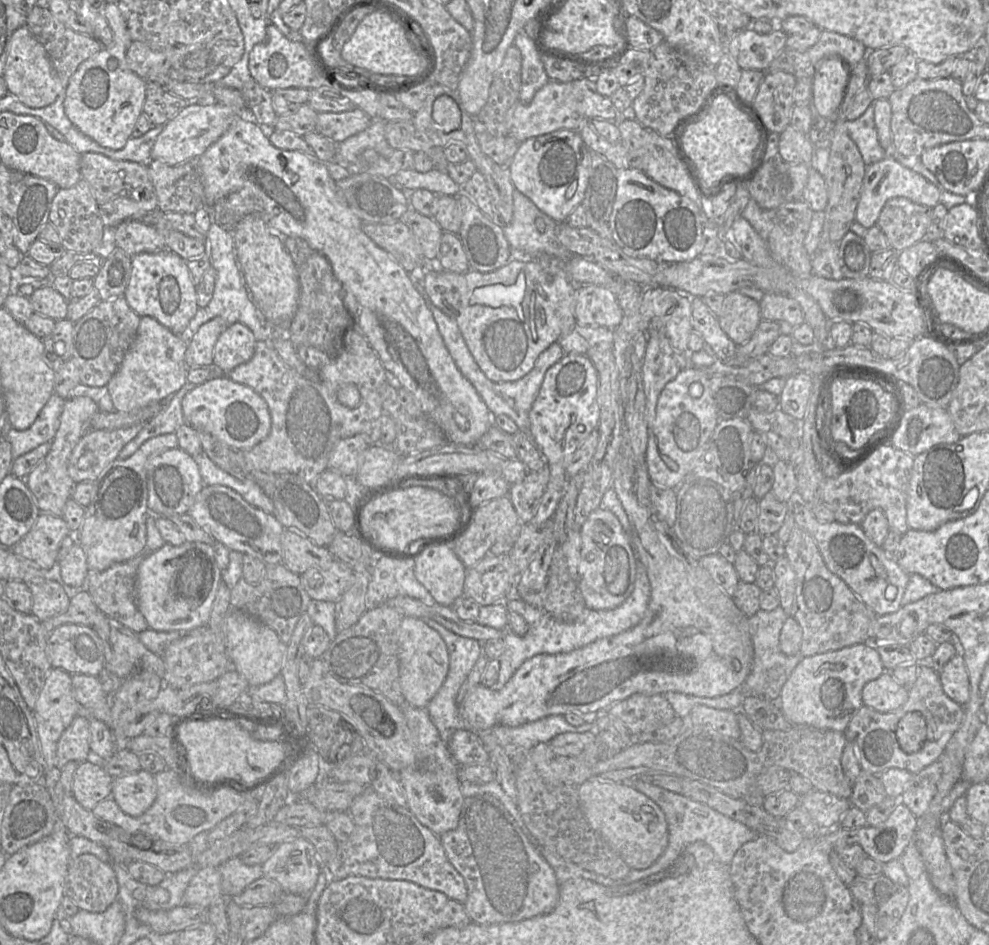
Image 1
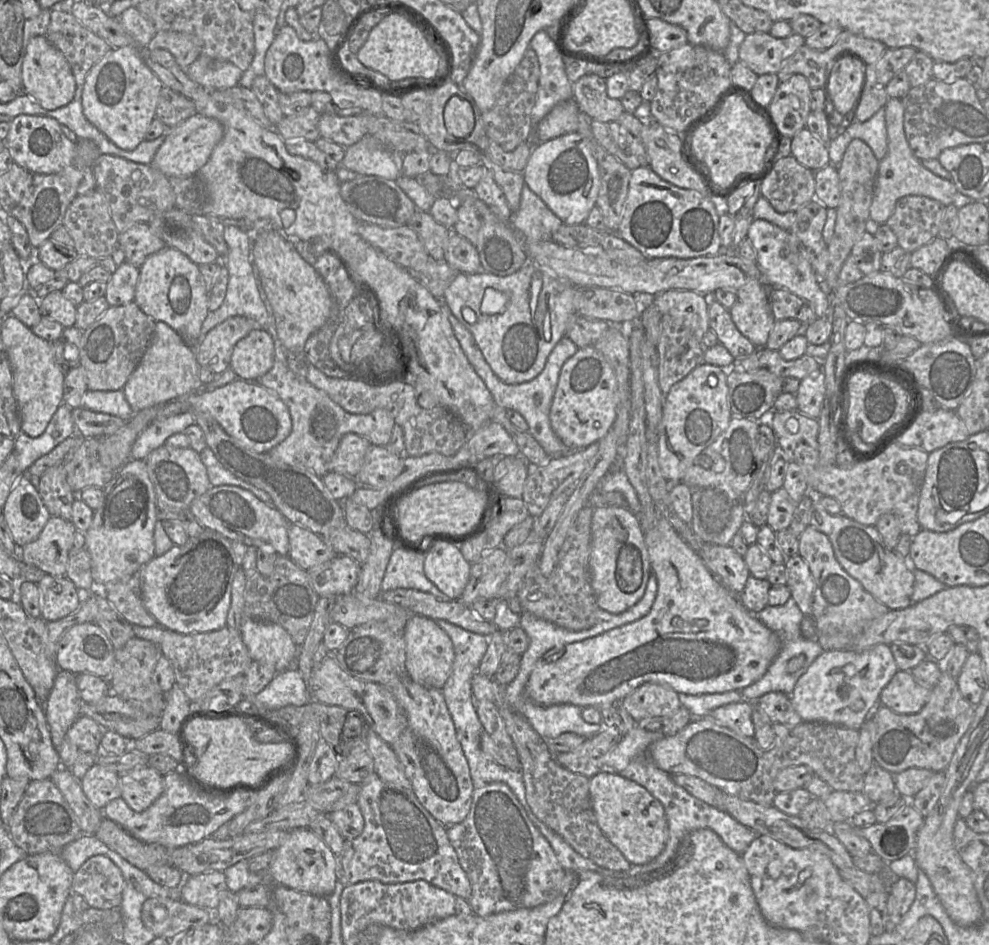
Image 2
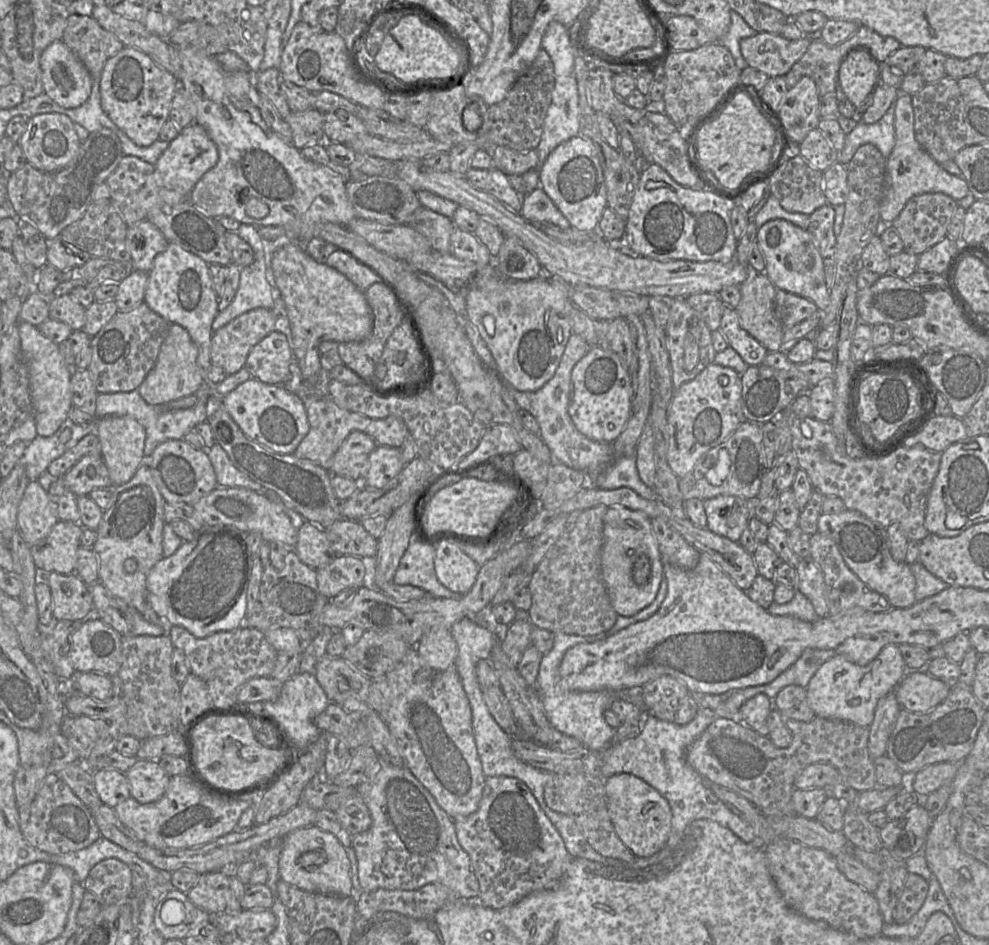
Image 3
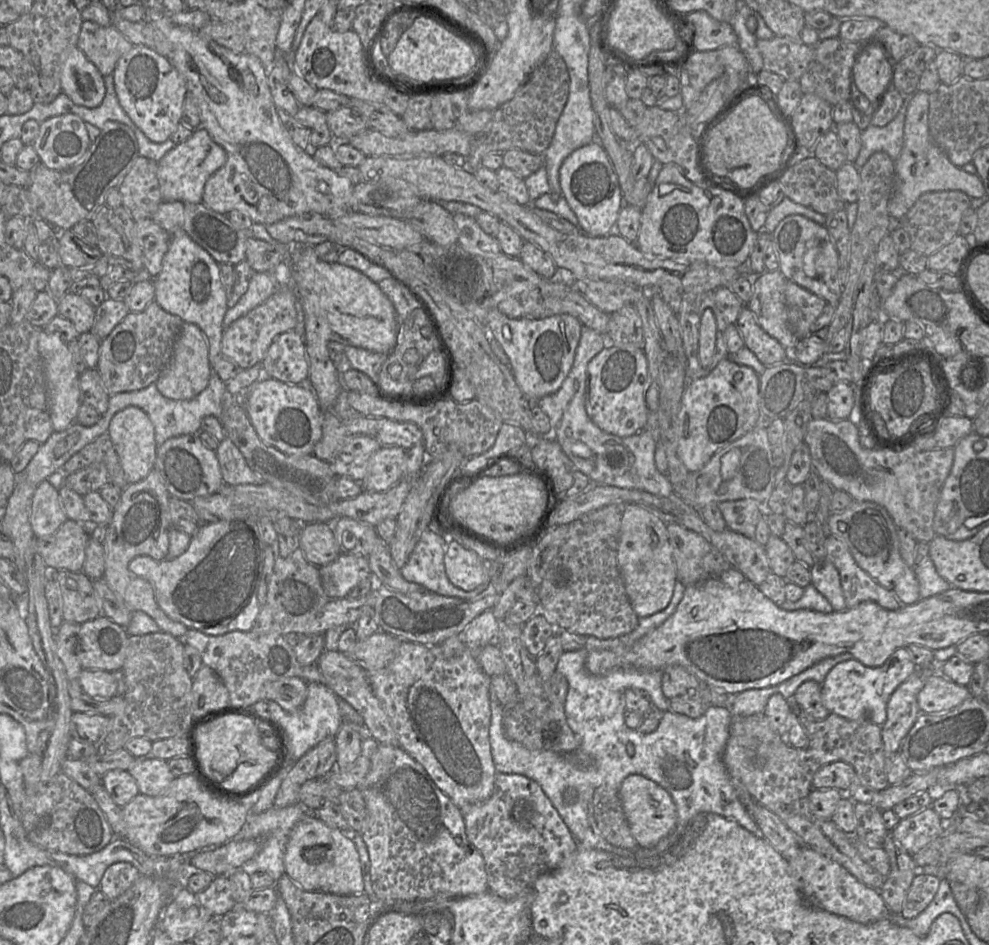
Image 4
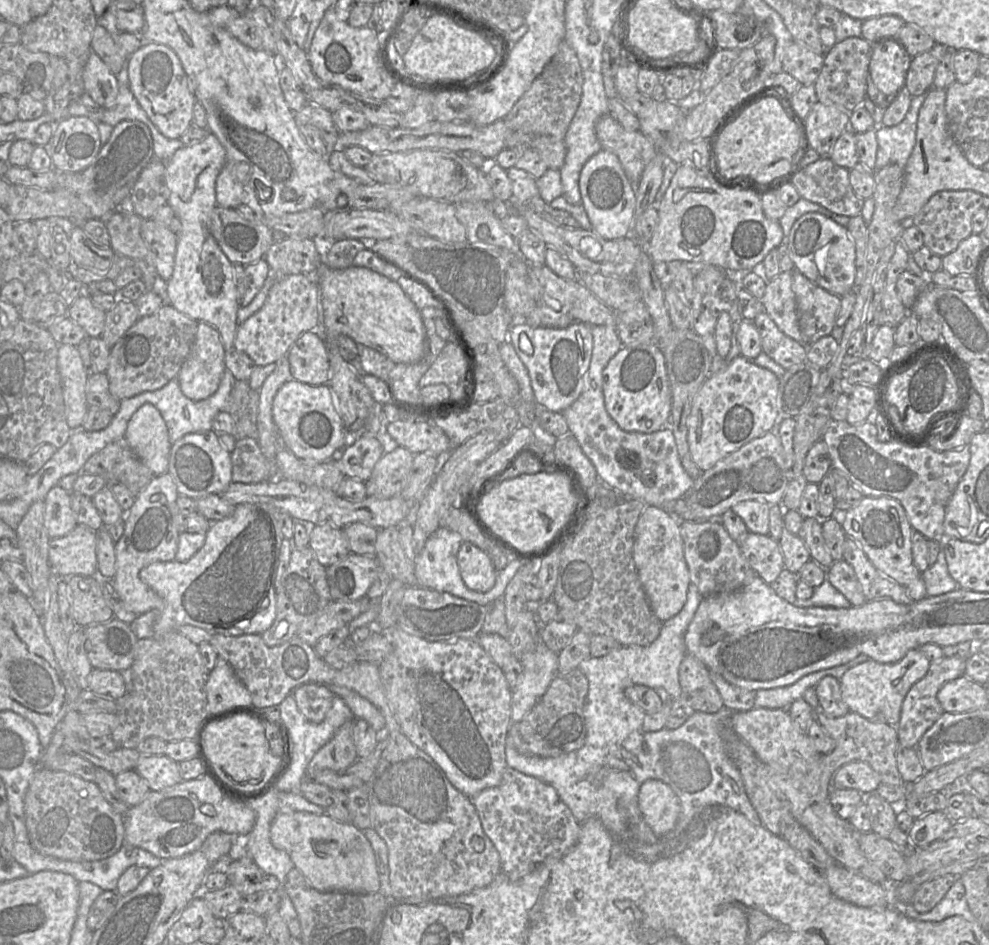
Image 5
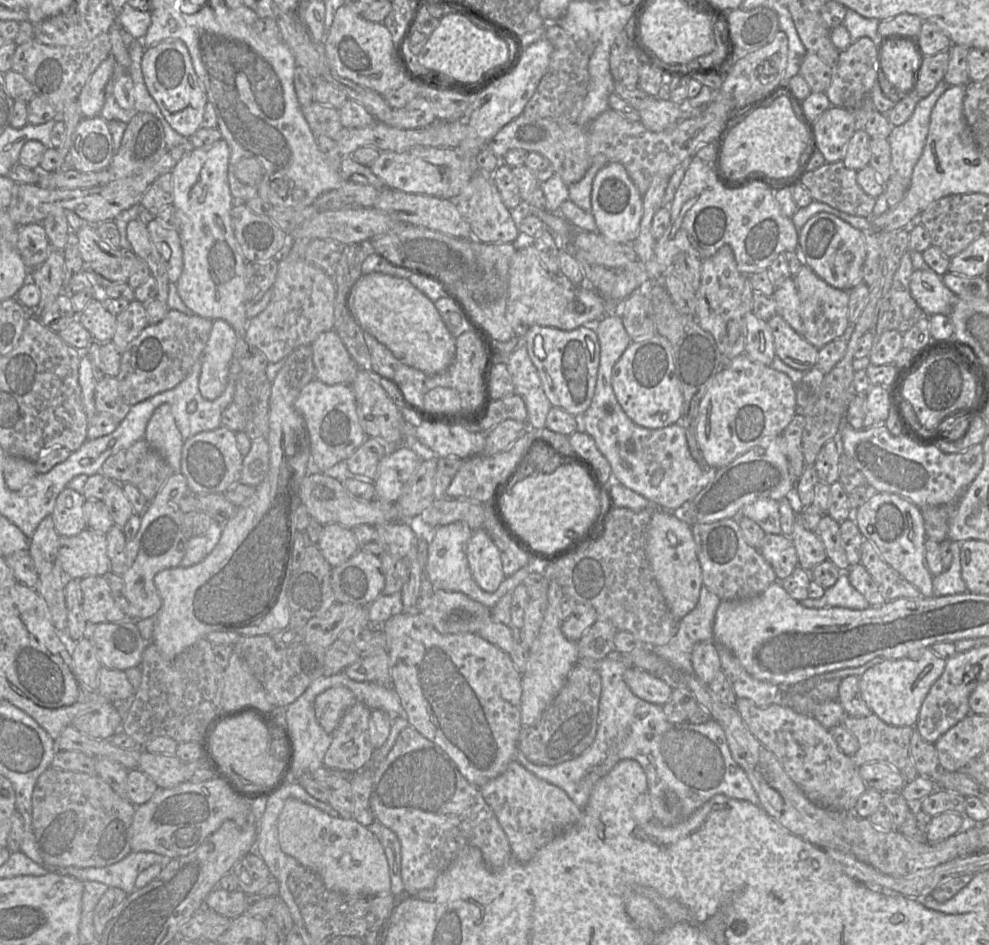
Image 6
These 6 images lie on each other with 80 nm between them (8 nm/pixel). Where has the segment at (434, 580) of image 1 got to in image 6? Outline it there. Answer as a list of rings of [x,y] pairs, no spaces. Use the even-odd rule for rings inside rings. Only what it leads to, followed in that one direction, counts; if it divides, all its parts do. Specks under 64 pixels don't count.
[[[479,529],[473,532],[466,547],[472,576],[481,589],[495,592],[506,578],[499,549],[488,535]]]

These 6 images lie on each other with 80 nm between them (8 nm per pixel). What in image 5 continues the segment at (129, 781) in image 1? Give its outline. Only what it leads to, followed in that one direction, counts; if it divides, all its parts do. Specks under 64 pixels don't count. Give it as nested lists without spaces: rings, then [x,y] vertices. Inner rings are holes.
[[[141,755],[135,771],[146,780],[150,791],[162,791],[183,781],[179,763],[165,755]]]

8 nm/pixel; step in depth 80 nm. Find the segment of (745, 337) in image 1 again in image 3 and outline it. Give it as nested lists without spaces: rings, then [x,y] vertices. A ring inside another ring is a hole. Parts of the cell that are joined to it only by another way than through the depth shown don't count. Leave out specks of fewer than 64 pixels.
[[[763,272],[755,276],[751,275],[740,285],[741,300],[734,309],[741,327],[768,351],[785,352],[787,344],[783,344],[782,340],[784,325],[775,309],[776,290],[777,288]]]

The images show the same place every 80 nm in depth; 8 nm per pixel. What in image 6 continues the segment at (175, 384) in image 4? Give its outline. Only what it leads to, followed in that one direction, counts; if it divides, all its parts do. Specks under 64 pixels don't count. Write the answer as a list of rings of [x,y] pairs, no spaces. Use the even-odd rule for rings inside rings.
[[[213,321],[209,338],[199,360],[201,363],[199,391],[207,400],[215,400],[224,392],[230,362],[240,338],[227,322]]]

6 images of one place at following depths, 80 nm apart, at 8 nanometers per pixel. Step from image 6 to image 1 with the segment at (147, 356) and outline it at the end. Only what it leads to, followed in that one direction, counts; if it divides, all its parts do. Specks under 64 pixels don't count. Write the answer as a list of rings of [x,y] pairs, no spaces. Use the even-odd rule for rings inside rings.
[[[120,297],[100,302],[73,324],[70,361],[73,361],[79,370],[80,384],[104,387],[109,383],[136,339],[140,320],[141,317]]]

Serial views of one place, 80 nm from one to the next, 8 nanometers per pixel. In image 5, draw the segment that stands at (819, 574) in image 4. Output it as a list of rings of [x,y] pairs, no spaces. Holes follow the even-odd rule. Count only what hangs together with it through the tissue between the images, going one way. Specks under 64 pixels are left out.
[[[838,560],[834,561],[826,570],[826,581],[842,593],[852,606],[862,606],[867,602],[850,564],[843,560]]]

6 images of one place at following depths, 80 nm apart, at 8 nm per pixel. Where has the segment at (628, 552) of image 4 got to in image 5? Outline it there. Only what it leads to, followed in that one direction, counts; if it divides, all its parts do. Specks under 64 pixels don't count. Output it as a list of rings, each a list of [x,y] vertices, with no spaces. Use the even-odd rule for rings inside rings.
[[[647,506],[635,527],[633,560],[655,616],[663,622],[677,615],[686,603],[691,585],[684,559],[680,522],[659,507]]]

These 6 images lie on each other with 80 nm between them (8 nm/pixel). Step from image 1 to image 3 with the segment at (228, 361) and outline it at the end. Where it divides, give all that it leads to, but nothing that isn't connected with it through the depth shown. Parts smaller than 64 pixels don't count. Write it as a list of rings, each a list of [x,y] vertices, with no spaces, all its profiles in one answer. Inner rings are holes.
[[[273,331],[249,352],[245,368],[251,377],[267,384],[286,384],[291,378],[294,355],[289,336]]]

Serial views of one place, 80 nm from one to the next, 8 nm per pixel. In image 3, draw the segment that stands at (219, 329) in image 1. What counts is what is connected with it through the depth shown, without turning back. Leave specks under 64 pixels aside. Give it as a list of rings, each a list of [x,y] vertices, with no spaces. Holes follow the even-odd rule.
[[[257,308],[245,312],[214,331],[211,338],[210,359],[213,366],[221,367],[227,375],[245,366],[251,349],[271,332],[275,331],[279,316],[276,310]]]

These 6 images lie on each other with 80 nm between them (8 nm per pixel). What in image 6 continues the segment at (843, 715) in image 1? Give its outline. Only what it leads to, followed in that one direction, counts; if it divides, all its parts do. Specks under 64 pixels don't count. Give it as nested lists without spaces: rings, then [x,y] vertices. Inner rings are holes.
[[[929,648],[918,650],[903,659],[886,660],[859,676],[861,695],[872,713],[886,724],[914,727],[922,703],[931,686],[942,675],[945,665],[946,659],[939,657]]]

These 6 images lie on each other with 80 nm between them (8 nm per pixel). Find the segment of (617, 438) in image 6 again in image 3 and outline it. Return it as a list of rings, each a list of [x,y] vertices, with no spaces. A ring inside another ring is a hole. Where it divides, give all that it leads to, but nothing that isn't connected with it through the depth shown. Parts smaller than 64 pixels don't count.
[[[572,334],[566,344],[559,366],[554,376],[537,391],[520,391],[506,383],[508,390],[521,409],[531,413],[539,423],[539,436],[548,446],[555,462],[561,462],[570,468],[584,472],[602,489],[630,488],[643,498],[657,500],[654,488],[647,486],[639,477],[635,454],[616,457],[610,442],[589,439],[574,425],[569,415],[572,397],[571,373],[576,365],[570,356],[578,335]]]

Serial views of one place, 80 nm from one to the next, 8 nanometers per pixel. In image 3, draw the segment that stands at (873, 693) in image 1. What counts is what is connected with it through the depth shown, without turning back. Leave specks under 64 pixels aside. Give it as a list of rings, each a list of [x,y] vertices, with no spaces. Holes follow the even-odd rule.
[[[908,671],[894,693],[902,710],[925,713],[944,701],[950,690],[951,684],[925,671]]]

